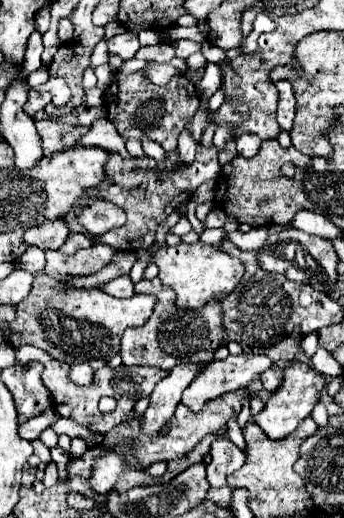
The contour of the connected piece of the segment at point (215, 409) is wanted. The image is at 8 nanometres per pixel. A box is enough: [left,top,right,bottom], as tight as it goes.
[102,390,252,470]

